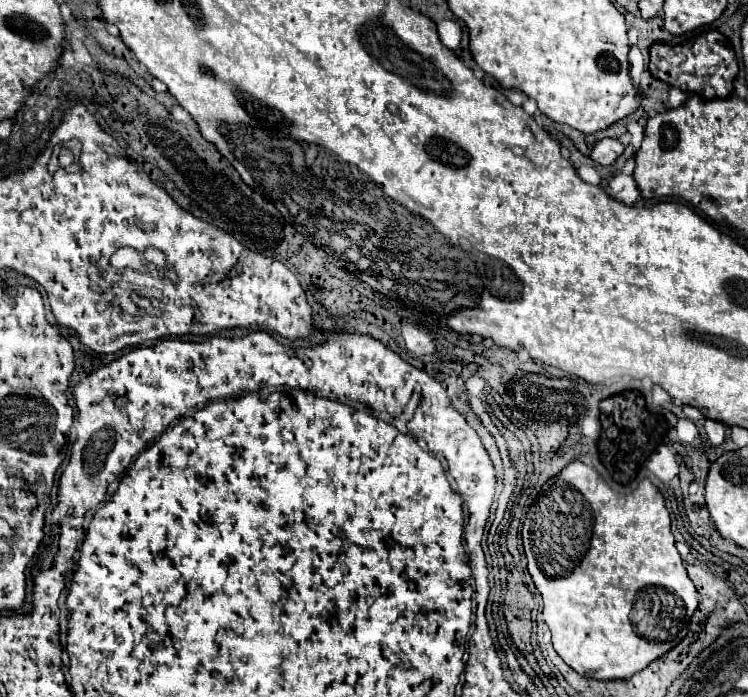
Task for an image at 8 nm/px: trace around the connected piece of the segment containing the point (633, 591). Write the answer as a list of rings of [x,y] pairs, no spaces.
[[[583,461],[569,463],[557,477],[549,479],[543,485],[543,491],[537,497],[535,507],[529,507],[527,519],[525,519],[525,525],[523,525],[523,545],[525,545],[527,559],[529,559],[527,569],[529,569],[529,573],[535,581],[537,591],[543,597],[543,619],[545,619],[547,627],[553,633],[553,649],[579,675],[589,677],[589,679],[599,679],[599,681],[629,679],[631,675],[643,671],[643,667],[647,667],[649,663],[653,663],[655,659],[659,659],[661,655],[665,655],[677,643],[681,643],[685,639],[691,615],[695,613],[697,603],[699,603],[697,589],[691,583],[691,579],[687,577],[687,569],[685,569],[685,565],[681,561],[681,555],[675,547],[675,539],[673,539],[673,533],[671,533],[671,521],[669,521],[669,513],[665,509],[663,495],[659,493],[659,489],[649,479],[642,480],[631,493],[622,494],[613,491],[611,486],[599,477],[595,467],[591,467]]]

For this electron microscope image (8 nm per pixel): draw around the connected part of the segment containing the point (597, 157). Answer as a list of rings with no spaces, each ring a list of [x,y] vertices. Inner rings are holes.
[[[601,139],[593,151],[591,151],[591,161],[597,165],[611,165],[615,163],[615,159],[623,153],[623,145],[619,143],[619,139]]]

